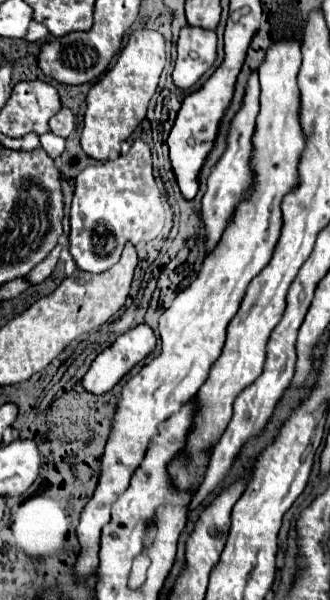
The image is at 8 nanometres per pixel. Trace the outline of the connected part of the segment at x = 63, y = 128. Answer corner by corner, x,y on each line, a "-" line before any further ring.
62,108
56,116
50,118
50,130
54,134
58,134
58,136
68,138
70,132
74,130
74,122
76,122
76,118
74,118
72,110
70,108

